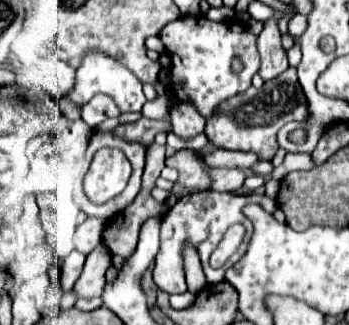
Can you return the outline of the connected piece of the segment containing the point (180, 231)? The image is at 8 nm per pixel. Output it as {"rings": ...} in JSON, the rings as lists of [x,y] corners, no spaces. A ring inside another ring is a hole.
{"rings":[[[194,191],[188,193],[184,197],[178,199],[178,203],[174,207],[168,209],[168,213],[162,217],[162,225],[160,225],[160,251],[156,255],[156,267],[154,267],[154,283],[164,289],[166,293],[186,293],[186,279],[184,279],[184,259],[182,259],[182,251],[186,245],[192,245],[202,261],[202,269],[204,275],[208,279],[208,283],[220,283],[224,281],[224,273],[226,269],[240,259],[240,255],[244,253],[244,247],[252,235],[252,223],[242,215],[242,207],[246,203],[258,203],[262,205],[268,213],[276,211],[276,201],[266,197],[266,195],[236,195],[236,193],[218,193],[218,191]],[[234,223],[242,223],[246,227],[246,237],[238,249],[238,253],[220,269],[212,269],[208,265],[208,257],[212,255],[212,251],[218,247],[220,239],[224,237],[224,231],[234,225]]]}

